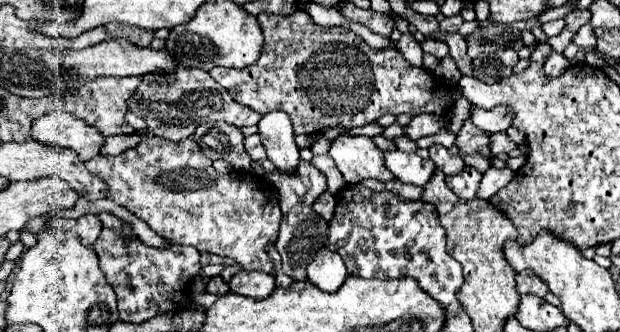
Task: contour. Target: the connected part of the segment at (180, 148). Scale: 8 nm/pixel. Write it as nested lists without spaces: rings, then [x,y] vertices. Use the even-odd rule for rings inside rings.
[[[151,136],[119,156],[95,156],[85,162],[85,168],[107,184],[105,196],[109,200],[145,220],[151,230],[173,244],[191,244],[199,252],[213,252],[233,258],[243,270],[263,270],[267,274],[275,270],[271,256],[267,254],[267,246],[275,244],[275,236],[279,234],[281,208],[277,196],[267,186],[267,180],[245,172],[215,172],[211,160],[199,152],[199,146],[191,138],[185,138],[183,142],[171,142]]]

